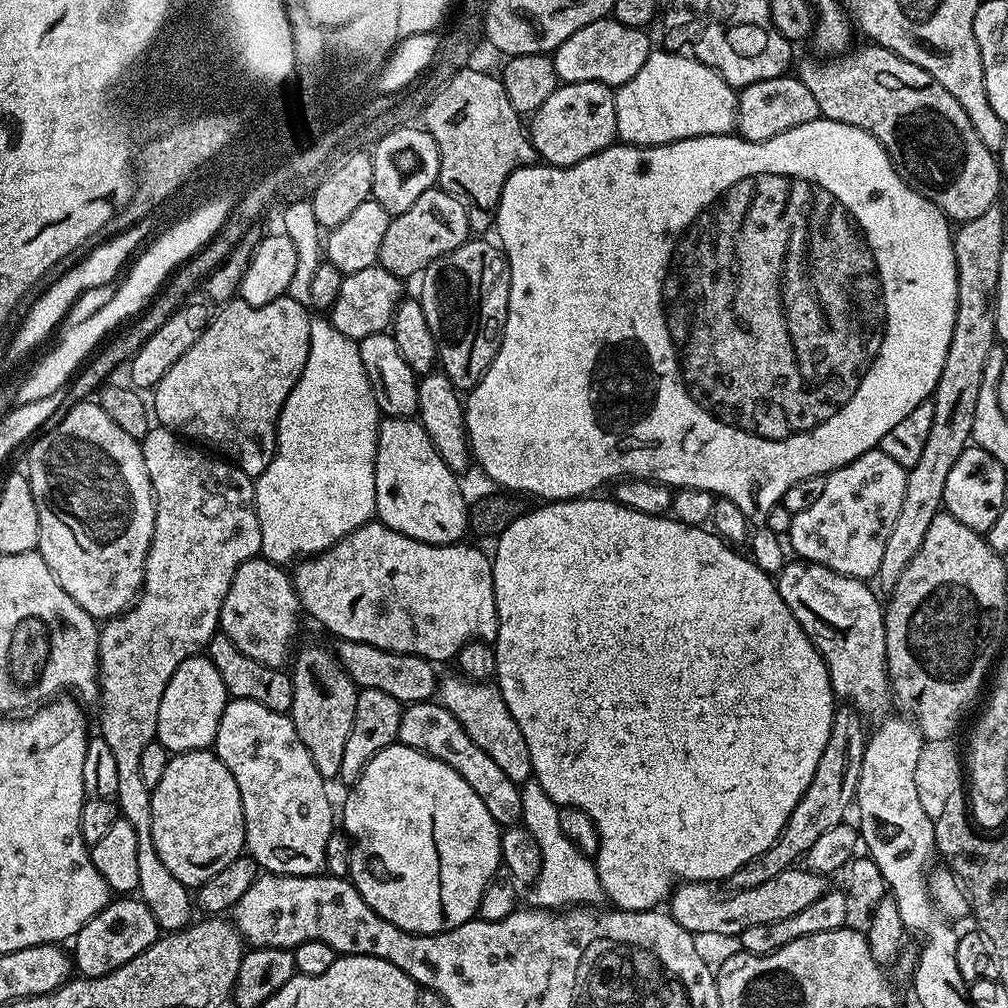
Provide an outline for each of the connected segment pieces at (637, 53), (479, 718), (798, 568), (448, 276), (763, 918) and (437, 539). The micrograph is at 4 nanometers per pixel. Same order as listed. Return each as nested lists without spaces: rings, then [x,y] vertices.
[[[603,18],[582,26],[551,53],[557,81],[565,84],[598,82],[609,86],[628,84],[631,80],[633,83],[642,66],[646,66],[646,58],[654,52],[648,34],[643,28],[622,26],[615,18]]]
[[[453,674],[439,681],[438,700],[450,714],[454,714],[454,718],[458,718],[458,722],[462,722],[462,730],[466,730],[466,734],[494,758],[494,763],[506,773],[510,782],[521,785],[533,779],[526,738],[522,738],[522,730],[518,730],[518,722],[514,722],[514,714],[510,714],[495,683],[467,680],[462,675]]]
[[[799,558],[789,559],[778,573],[778,587],[782,594],[782,602],[790,606],[790,614],[798,618],[798,626],[802,626],[802,630],[826,662],[833,693],[841,701],[854,705],[857,712],[865,717],[872,716],[875,712],[884,712],[894,704],[892,685],[888,683],[888,663],[886,662],[885,605],[882,600],[879,600],[881,597],[875,591],[872,593],[868,586],[863,580],[838,574],[826,566],[811,564],[808,560]]]
[[[469,238],[453,252],[430,262],[419,277],[418,299],[426,326],[430,326],[430,334],[436,343],[436,359],[444,375],[457,390],[470,390],[482,379],[490,362],[494,362],[494,354],[498,354],[498,346],[504,337],[510,298],[510,270],[507,256],[495,243],[492,244],[487,244],[484,238]]]
[[[793,866],[787,868],[786,870],[782,870],[782,874],[778,874],[774,878],[770,878],[770,882],[765,882],[762,886],[750,886],[750,890],[738,890],[737,892],[727,892],[724,890],[719,892],[719,890],[716,889],[719,887],[713,886],[708,882],[684,882],[681,883],[675,891],[673,891],[670,897],[670,905],[672,904],[672,908],[670,907],[670,915],[672,915],[672,917],[676,919],[676,921],[678,921],[678,923],[680,923],[686,931],[693,934],[699,934],[701,937],[704,935],[732,936],[732,938],[738,938],[743,932],[750,930],[750,926],[762,926],[763,924],[769,924],[770,922],[782,922],[782,918],[794,918],[794,914],[802,914],[802,910],[806,910],[806,906],[814,906],[814,902],[818,902],[818,898],[822,898],[830,891],[830,884],[828,884],[828,882],[830,882],[830,880],[827,875],[820,875],[816,872],[812,872],[811,869],[805,866]]]
[[[389,416],[381,419],[376,439],[374,490],[379,523],[427,544],[459,544],[469,531],[469,501],[464,501],[457,473],[442,462],[430,434],[419,419]]]

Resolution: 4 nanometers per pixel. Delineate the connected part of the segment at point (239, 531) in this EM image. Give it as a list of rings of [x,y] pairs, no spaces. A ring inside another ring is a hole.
[[[159,426],[149,427],[144,439],[140,441],[140,449],[142,450],[142,458],[146,458],[146,474],[150,474],[152,497],[156,499],[154,534],[150,542],[150,550],[146,554],[144,587],[136,603],[133,604],[127,612],[114,616],[111,620],[103,621],[102,627],[100,628],[100,641],[98,642],[98,658],[100,659],[100,695],[98,697],[98,705],[100,704],[100,728],[98,728],[98,732],[99,735],[103,736],[106,746],[110,746],[110,751],[114,754],[118,765],[118,790],[114,797],[114,803],[122,819],[126,822],[130,822],[130,826],[134,826],[134,835],[138,838],[138,886],[136,887],[138,899],[148,907],[150,914],[154,914],[154,922],[157,926],[165,933],[170,933],[181,932],[182,929],[187,928],[189,924],[193,923],[194,915],[192,916],[192,912],[194,913],[194,900],[190,895],[189,885],[178,882],[178,878],[174,878],[174,874],[170,874],[170,870],[166,870],[162,858],[158,858],[158,850],[154,850],[152,793],[150,789],[143,784],[142,774],[138,766],[142,759],[142,750],[146,750],[146,746],[150,746],[156,740],[158,706],[162,702],[162,694],[166,694],[166,682],[170,682],[170,678],[174,678],[174,670],[178,670],[178,666],[182,666],[182,662],[186,662],[186,658],[201,655],[201,653],[207,649],[209,640],[217,635],[220,626],[220,611],[222,610],[222,602],[226,598],[226,590],[230,590],[230,582],[234,582],[234,574],[238,574],[238,566],[242,566],[242,562],[246,562],[247,560],[255,560],[261,555],[260,543],[262,542],[262,530],[258,526],[256,485],[253,477],[246,475],[243,470],[236,467],[235,464],[223,458],[217,458],[215,455],[193,446],[187,439],[177,436],[176,433],[171,432],[168,428],[161,428]]]

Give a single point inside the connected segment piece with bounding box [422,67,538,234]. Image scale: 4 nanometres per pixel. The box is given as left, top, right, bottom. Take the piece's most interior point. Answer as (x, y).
(480, 141)

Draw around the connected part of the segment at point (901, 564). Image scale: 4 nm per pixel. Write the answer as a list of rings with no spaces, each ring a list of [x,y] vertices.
[[[1000,206],[986,210],[986,214],[978,214],[978,218],[970,218],[959,225],[952,237],[954,258],[958,270],[958,314],[954,318],[954,335],[950,338],[950,350],[946,350],[946,366],[942,366],[942,374],[938,378],[936,391],[930,397],[932,405],[932,421],[930,434],[926,434],[926,446],[922,446],[922,458],[907,469],[906,494],[902,498],[902,510],[898,510],[898,522],[894,522],[894,530],[890,530],[890,538],[886,538],[886,551],[882,553],[882,566],[878,566],[875,579],[880,580],[879,591],[891,594],[896,591],[898,578],[902,578],[902,570],[910,566],[914,554],[922,546],[922,538],[926,538],[926,530],[930,530],[930,522],[942,510],[946,477],[954,462],[958,462],[958,454],[969,447],[974,426],[974,410],[978,406],[978,390],[982,390],[982,374],[986,371],[986,358],[990,358],[990,350],[997,347],[996,338],[996,287],[998,274],[1002,266],[1002,250],[1006,246],[1004,240],[1004,212]]]

